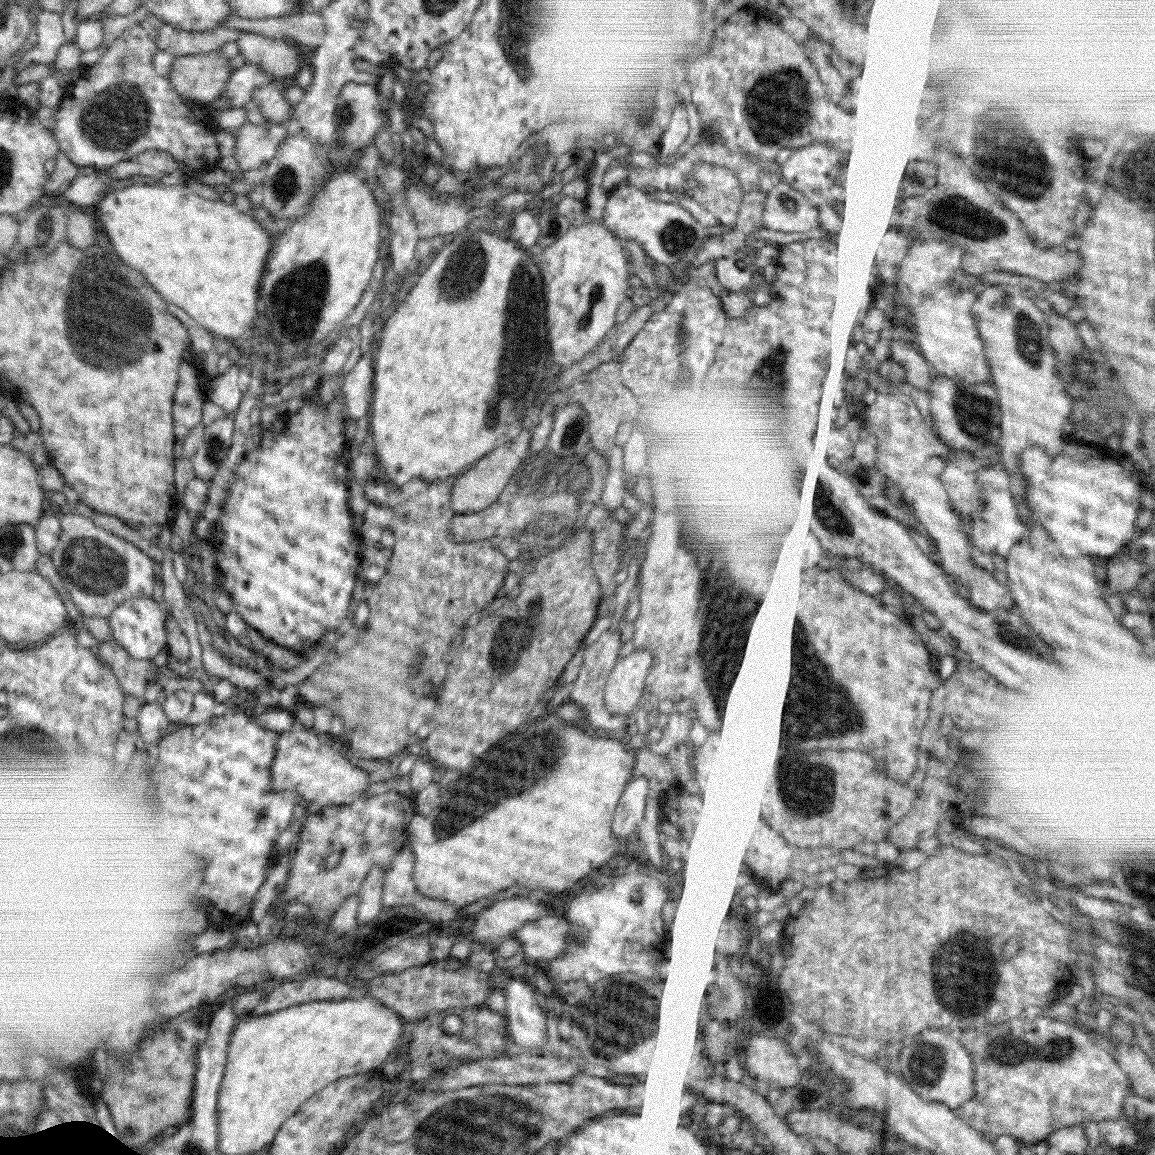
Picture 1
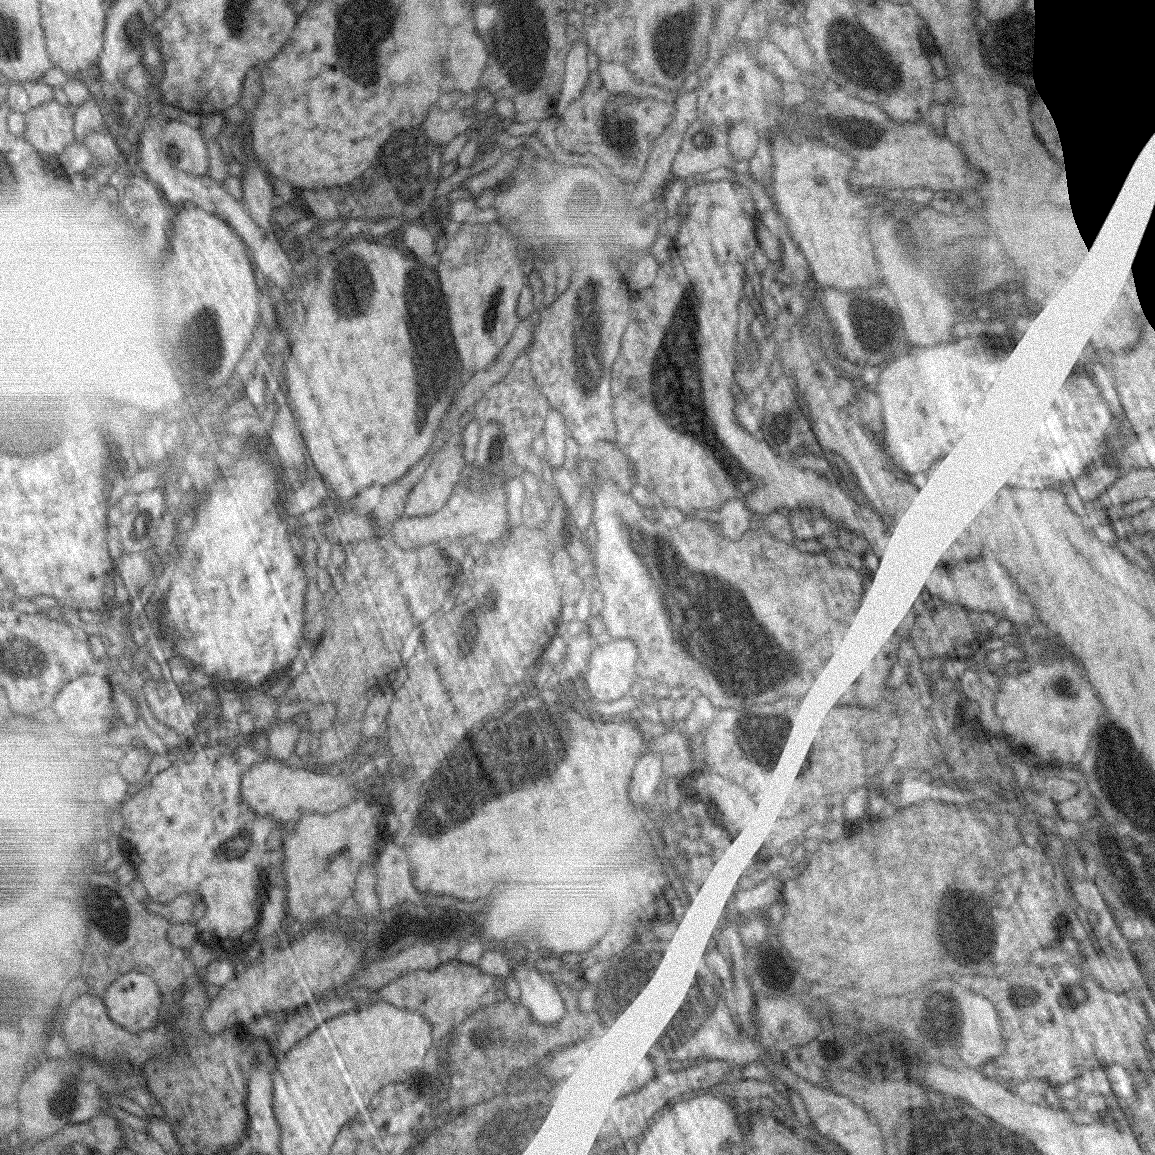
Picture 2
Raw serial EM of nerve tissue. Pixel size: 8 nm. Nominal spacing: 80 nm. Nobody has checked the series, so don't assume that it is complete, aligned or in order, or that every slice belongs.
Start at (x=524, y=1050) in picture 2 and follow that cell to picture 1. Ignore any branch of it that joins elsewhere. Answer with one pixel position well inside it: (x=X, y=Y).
(x=481, y=1038)

